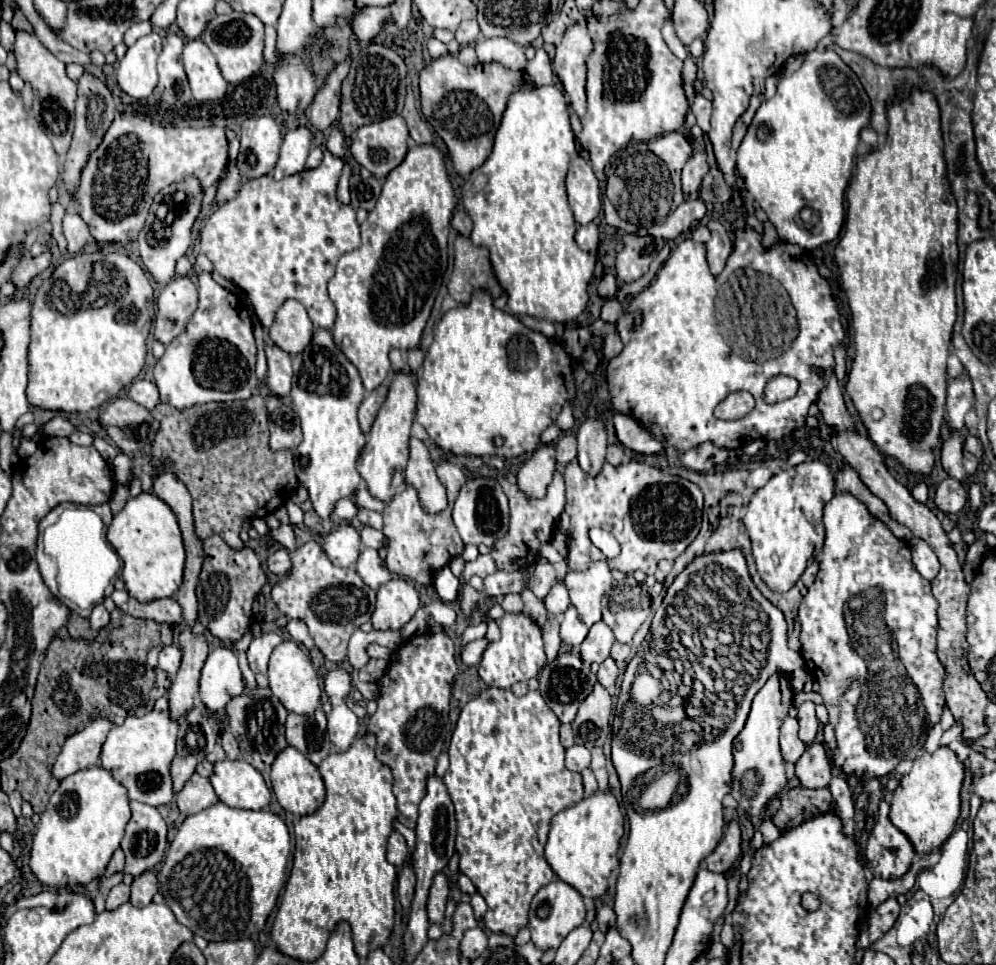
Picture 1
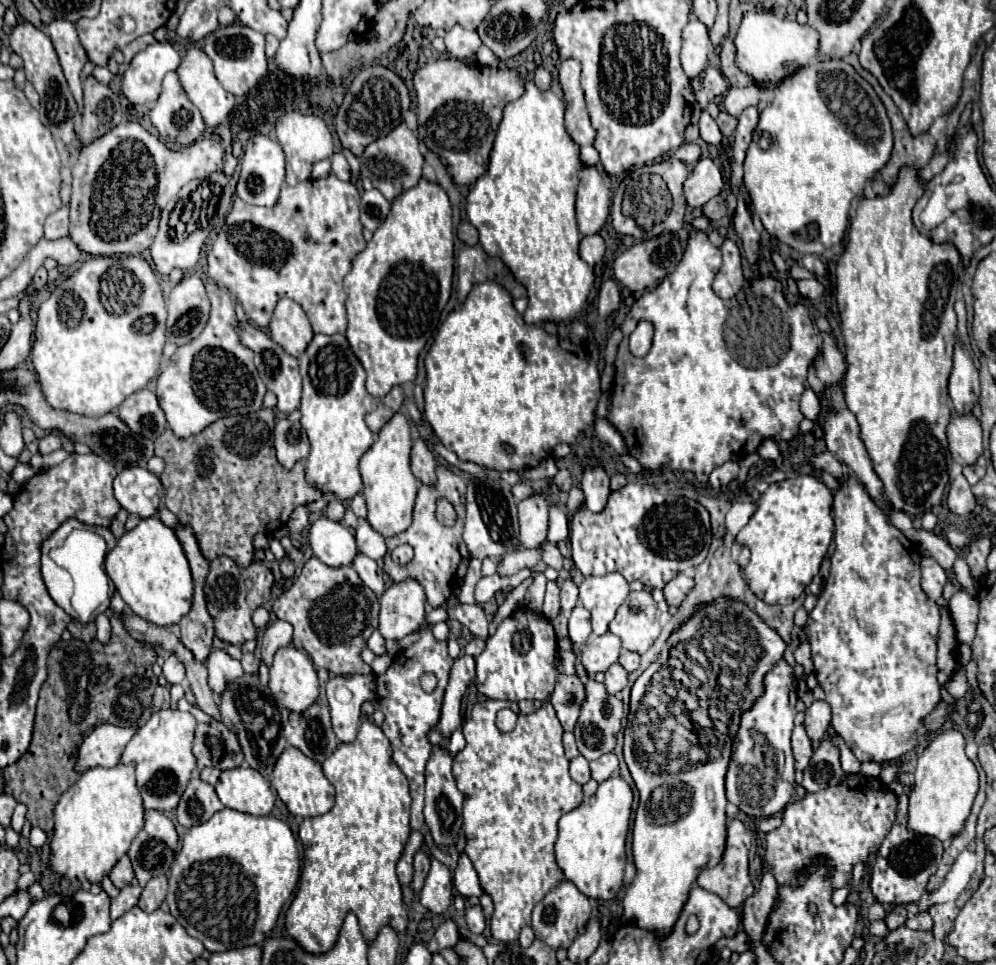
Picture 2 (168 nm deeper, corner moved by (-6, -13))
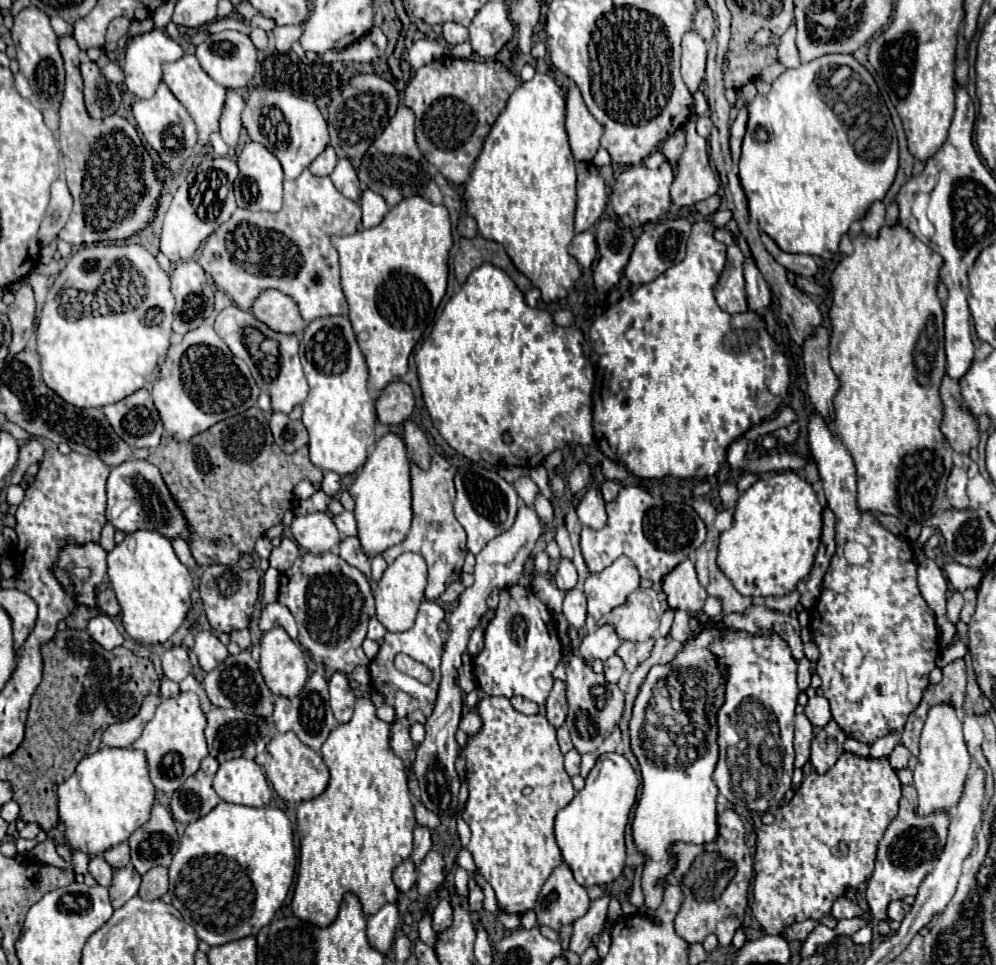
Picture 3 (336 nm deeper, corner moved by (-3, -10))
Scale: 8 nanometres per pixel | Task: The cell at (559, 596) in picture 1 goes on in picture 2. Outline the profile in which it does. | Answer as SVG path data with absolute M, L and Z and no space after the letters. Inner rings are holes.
M566 579L560 585L560 601L562 601L562 613L566 613L566 615L578 603L578 585L572 579Z

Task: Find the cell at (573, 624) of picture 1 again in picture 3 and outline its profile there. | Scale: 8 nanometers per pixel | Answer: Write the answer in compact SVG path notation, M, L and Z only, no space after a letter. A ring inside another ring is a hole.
M573 588L565 594L565 600L563 600L563 614L567 618L567 622L575 628L575 630L581 630L585 626L585 594L579 590L579 588Z

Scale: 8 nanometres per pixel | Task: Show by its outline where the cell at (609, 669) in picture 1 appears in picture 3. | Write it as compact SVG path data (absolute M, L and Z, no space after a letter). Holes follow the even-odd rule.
M611 656L607 662L605 662L605 680L609 680L609 682L617 682L619 678L621 678L621 674L623 674L623 670L625 670L625 666L623 666L623 660L619 658L619 656Z

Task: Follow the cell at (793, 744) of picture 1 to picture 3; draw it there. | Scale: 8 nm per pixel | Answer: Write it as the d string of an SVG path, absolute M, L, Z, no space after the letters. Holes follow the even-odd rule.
M805 714L795 716L795 768L809 762L809 746L813 740L813 726Z

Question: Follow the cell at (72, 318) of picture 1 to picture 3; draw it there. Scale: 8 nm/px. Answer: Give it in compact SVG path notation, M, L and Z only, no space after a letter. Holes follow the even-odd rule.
M93 244L93 246L83 246L79 248L67 262L67 266L61 270L61 274L55 278L53 286L49 288L47 300L43 304L41 310L41 318L39 318L39 328L37 328L37 352L41 356L41 378L43 382L57 392L65 402L77 406L77 408L103 408L107 404L115 404L119 400L123 400L125 396L137 392L139 388L143 388L149 380L151 374L153 378L157 378L159 374L159 364L161 360L165 360L167 348L169 348L169 338L171 338L171 322L173 322L173 306L175 306L175 298L169 290L169 274L163 272L155 260L155 256L151 252L147 252L147 248L139 246L139 244L127 244L127 246L105 246L105 244Z

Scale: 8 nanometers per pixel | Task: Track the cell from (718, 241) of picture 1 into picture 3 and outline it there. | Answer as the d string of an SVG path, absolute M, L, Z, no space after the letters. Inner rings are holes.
M731 244L727 248L727 264L725 264L725 276L721 284L715 288L717 304L729 312L737 314L747 308L745 298L745 280L743 280L743 252L737 244Z

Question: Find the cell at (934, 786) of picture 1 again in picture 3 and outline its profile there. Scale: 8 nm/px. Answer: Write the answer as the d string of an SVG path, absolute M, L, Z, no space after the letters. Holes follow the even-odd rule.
M937 704L929 710L925 728L921 732L921 750L917 756L915 774L915 790L919 794L917 816L929 816L939 810L951 810L957 800L961 800L961 792L969 774L971 756L963 742L963 722L957 718L955 708L949 704Z

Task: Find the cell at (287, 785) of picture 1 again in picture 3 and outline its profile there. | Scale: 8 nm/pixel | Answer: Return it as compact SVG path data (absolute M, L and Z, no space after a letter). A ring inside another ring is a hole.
M293 732L279 734L267 744L267 760L263 768L279 798L293 804L321 796L329 784L329 768L325 766L323 758L315 750L305 746Z

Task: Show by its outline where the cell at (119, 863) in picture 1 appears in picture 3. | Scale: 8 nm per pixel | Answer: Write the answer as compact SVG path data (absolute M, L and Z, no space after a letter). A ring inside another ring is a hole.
M123 842L123 844L119 844L119 846L111 848L111 850L107 850L103 854L103 858L105 858L105 862L111 868L125 868L129 864L129 846L127 846L127 842Z

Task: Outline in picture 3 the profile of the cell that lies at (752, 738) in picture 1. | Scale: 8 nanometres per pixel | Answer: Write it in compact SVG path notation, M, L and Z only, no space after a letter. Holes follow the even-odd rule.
M749 632L725 634L721 642L711 646L711 652L725 664L727 692L725 704L717 714L719 722L719 762L715 768L715 784L719 792L733 804L755 812L769 812L779 806L785 792L791 788L793 776L793 716L797 706L799 688L795 682L797 662L789 646L779 636L753 636Z

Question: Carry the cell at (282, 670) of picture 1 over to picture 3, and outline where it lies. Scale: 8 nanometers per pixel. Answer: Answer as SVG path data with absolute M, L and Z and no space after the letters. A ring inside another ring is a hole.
M273 628L261 636L261 674L275 696L289 700L301 694L309 678L303 650L283 628Z

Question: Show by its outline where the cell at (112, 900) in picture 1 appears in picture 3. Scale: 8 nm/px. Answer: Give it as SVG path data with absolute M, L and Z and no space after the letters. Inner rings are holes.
M131 864L115 870L113 872L113 884L109 888L113 908L121 908L127 900L131 900L137 894L139 884L141 884L141 876L135 872L135 868Z

